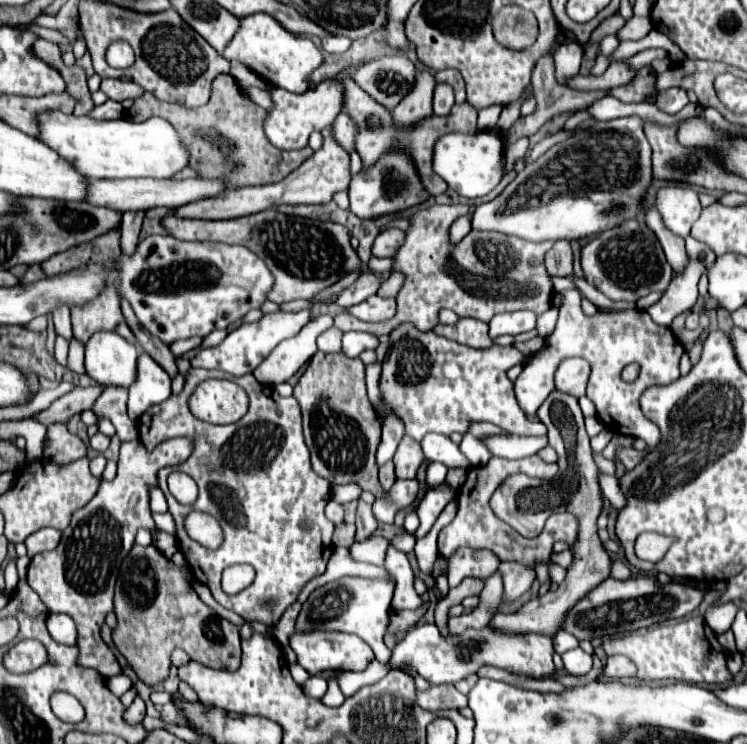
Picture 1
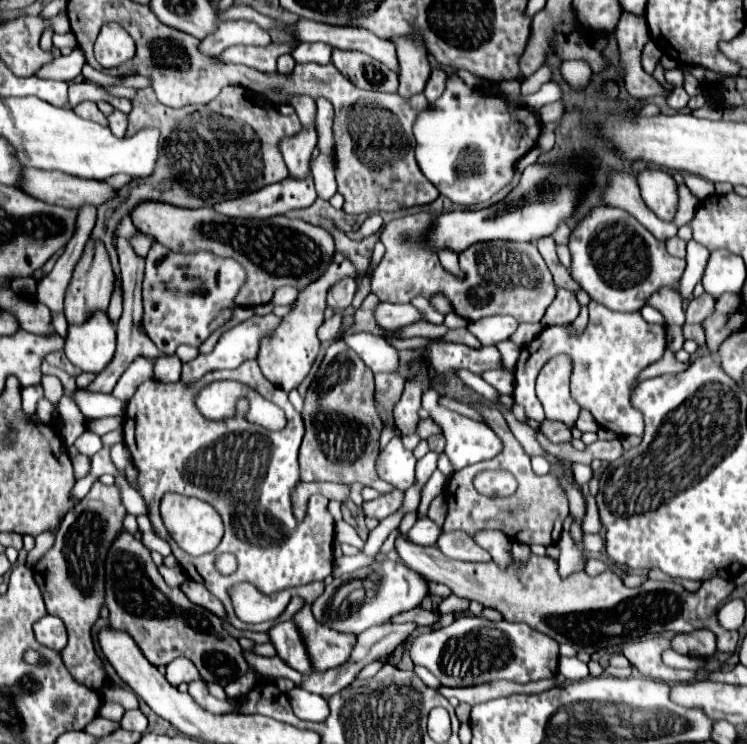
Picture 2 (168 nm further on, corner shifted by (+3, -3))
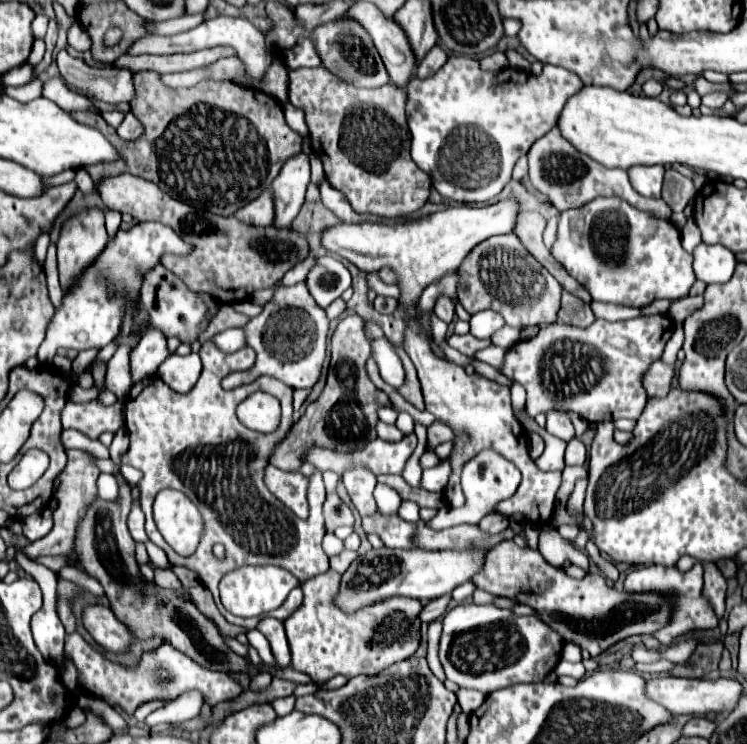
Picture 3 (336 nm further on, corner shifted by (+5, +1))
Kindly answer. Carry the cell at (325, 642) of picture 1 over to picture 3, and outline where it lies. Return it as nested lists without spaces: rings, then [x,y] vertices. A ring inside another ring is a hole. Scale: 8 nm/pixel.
[[[264,617],[264,619],[258,623],[258,629],[260,629],[262,635],[268,639],[276,663],[278,663],[280,667],[290,667],[290,647],[288,647],[288,639],[286,639],[286,633],[284,633],[282,621]]]

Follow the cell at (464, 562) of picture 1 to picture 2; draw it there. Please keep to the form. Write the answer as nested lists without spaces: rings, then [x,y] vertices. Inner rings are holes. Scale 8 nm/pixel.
[[[452,531],[452,533],[442,533],[438,539],[438,549],[446,557],[454,557],[460,561],[472,561],[472,563],[486,563],[490,561],[490,553],[474,543],[474,539],[464,533],[464,531]]]

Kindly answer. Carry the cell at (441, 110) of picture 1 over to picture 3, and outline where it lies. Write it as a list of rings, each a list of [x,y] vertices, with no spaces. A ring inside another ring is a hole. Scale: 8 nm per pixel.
[[[432,47],[430,49],[430,53],[420,61],[420,65],[418,65],[418,69],[416,69],[416,75],[420,77],[420,79],[426,79],[428,75],[432,75],[432,73],[436,73],[444,63],[446,63],[446,53],[440,49],[440,47]]]

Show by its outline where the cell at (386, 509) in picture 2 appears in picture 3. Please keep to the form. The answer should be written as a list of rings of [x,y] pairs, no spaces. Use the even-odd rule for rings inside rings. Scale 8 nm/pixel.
[[[352,469],[346,471],[342,477],[346,491],[354,503],[354,507],[358,509],[360,517],[370,517],[378,511],[378,505],[372,497],[374,491],[374,475],[368,469]]]

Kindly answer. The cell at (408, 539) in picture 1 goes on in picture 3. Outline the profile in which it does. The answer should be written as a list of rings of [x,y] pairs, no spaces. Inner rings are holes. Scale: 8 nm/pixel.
[[[482,451],[472,461],[468,461],[462,471],[462,491],[466,495],[466,505],[460,509],[440,509],[434,519],[426,521],[426,525],[430,525],[430,529],[446,529],[460,523],[480,523],[480,519],[492,513],[500,501],[512,497],[518,485],[520,485],[520,471],[516,469],[514,463],[510,463],[496,451]]]

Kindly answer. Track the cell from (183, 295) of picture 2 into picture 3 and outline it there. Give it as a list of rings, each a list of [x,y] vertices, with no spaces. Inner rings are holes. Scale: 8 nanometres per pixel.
[[[162,265],[148,269],[144,275],[144,281],[142,281],[140,299],[142,299],[144,309],[150,315],[150,325],[154,329],[162,331],[166,339],[178,337],[182,343],[188,343],[188,345],[192,345],[198,339],[200,325],[202,325],[204,317],[208,315],[208,305],[194,291],[188,289],[188,285],[182,281],[182,277],[176,277]]]

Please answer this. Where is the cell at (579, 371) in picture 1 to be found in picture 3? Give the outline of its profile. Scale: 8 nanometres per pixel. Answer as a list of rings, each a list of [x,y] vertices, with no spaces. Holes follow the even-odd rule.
[[[554,409],[554,411],[546,413],[546,431],[564,441],[570,441],[574,437],[574,427],[572,427],[572,421],[566,411]]]

